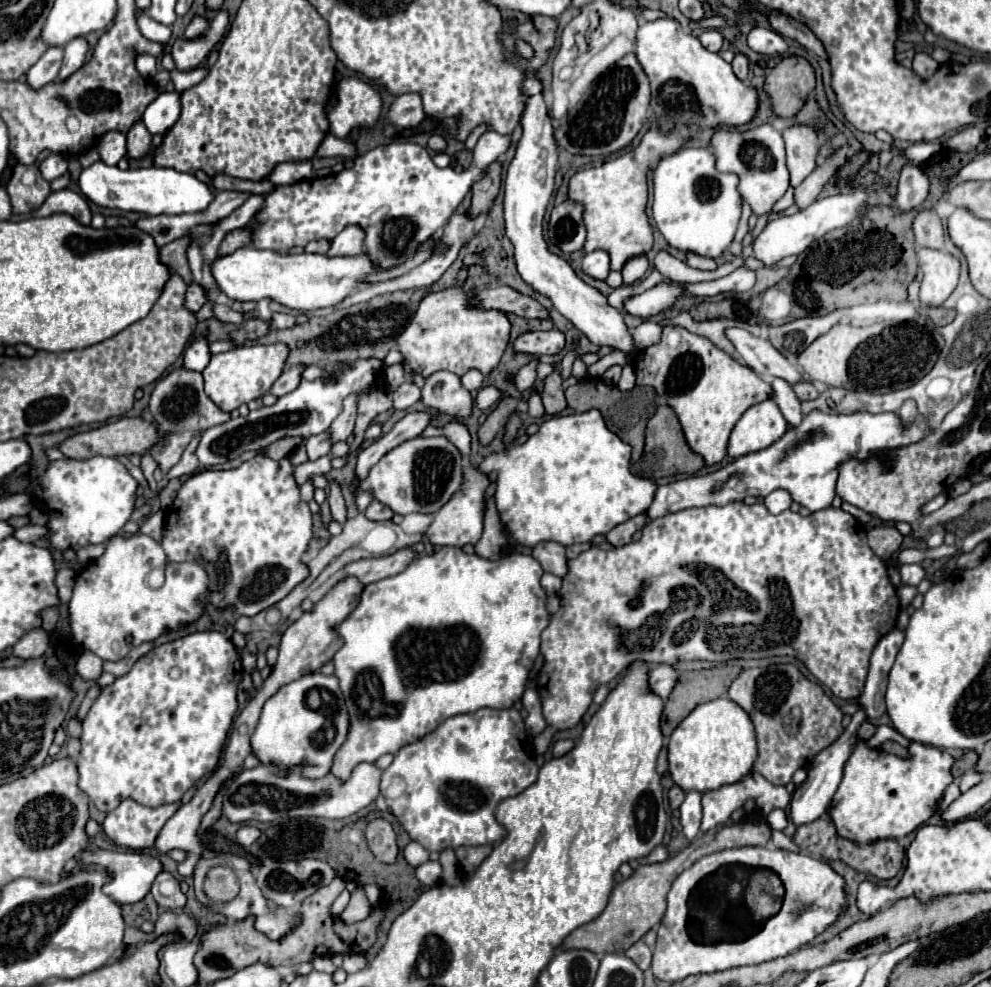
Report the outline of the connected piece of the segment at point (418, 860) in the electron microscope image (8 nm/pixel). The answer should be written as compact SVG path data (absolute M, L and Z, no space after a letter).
M410 842L410 844L404 848L404 858L406 858L406 862L412 864L412 866L424 864L424 862L428 860L428 856L430 856L430 852L428 852L426 848L422 848L418 842Z

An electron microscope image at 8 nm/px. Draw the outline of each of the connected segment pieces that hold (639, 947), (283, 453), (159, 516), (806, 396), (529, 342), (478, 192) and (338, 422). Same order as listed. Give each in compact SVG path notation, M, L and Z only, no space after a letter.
M640 940L636 944L636 950L626 950L626 956L632 958L640 970L648 970L650 962L652 962L652 948L648 948L644 940Z
M282 438L282 440L270 444L268 448L262 448L260 452L272 460L282 460L282 458L288 458L300 444L302 444L300 438Z
M162 510L154 512L148 517L147 522L144 522L139 529L139 532L151 536L154 540L160 542L162 539L162 530L163 530L163 518L165 514Z
M802 382L794 386L794 392L800 400L816 400L818 398L818 390L814 388L812 382Z
M556 328L548 332L528 332L514 342L516 352L530 352L536 356L558 354L560 348L564 348L564 334Z
M494 162L488 168L488 174L474 184L472 188L472 204L468 208L468 216L470 218L478 218L480 214L486 214L490 210L490 204L494 202L494 198L500 192L500 162Z
M348 396L344 400L342 414L330 426L330 442L332 444L336 444L340 440L346 440L352 434L354 420L356 420L356 406L358 406L358 398L356 396Z

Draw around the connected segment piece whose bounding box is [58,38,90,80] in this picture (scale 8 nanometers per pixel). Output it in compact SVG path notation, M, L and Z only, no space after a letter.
M74 38L72 42L68 42L64 46L64 62L62 62L58 80L66 80L70 74L74 74L84 64L88 48L90 46L88 46L86 38Z

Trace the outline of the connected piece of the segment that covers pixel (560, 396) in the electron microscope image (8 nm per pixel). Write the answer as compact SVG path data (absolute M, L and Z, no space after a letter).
M554 364L554 372L544 380L544 394L542 402L546 408L546 414L556 416L562 410L566 410L566 398L564 398L564 388L562 388L562 376L560 376L560 364Z

